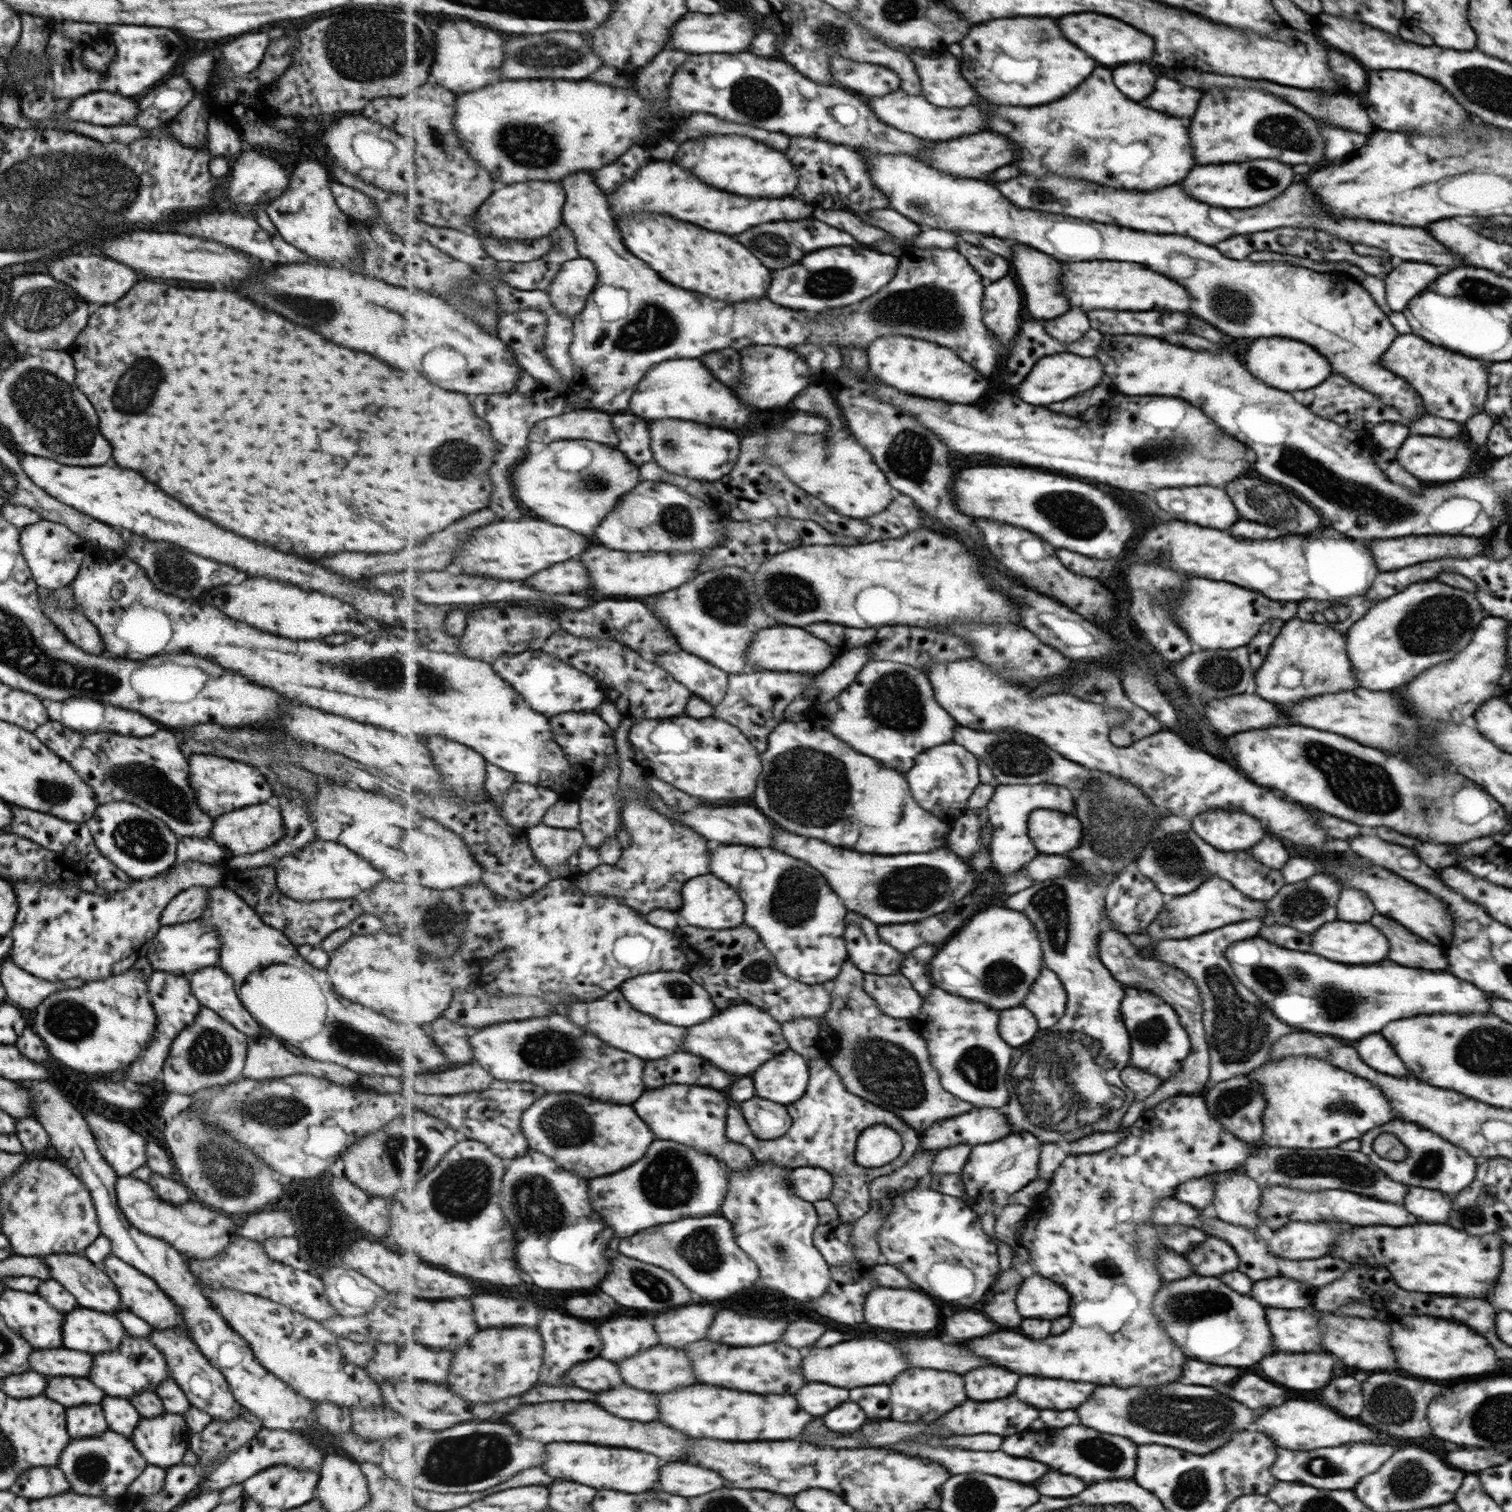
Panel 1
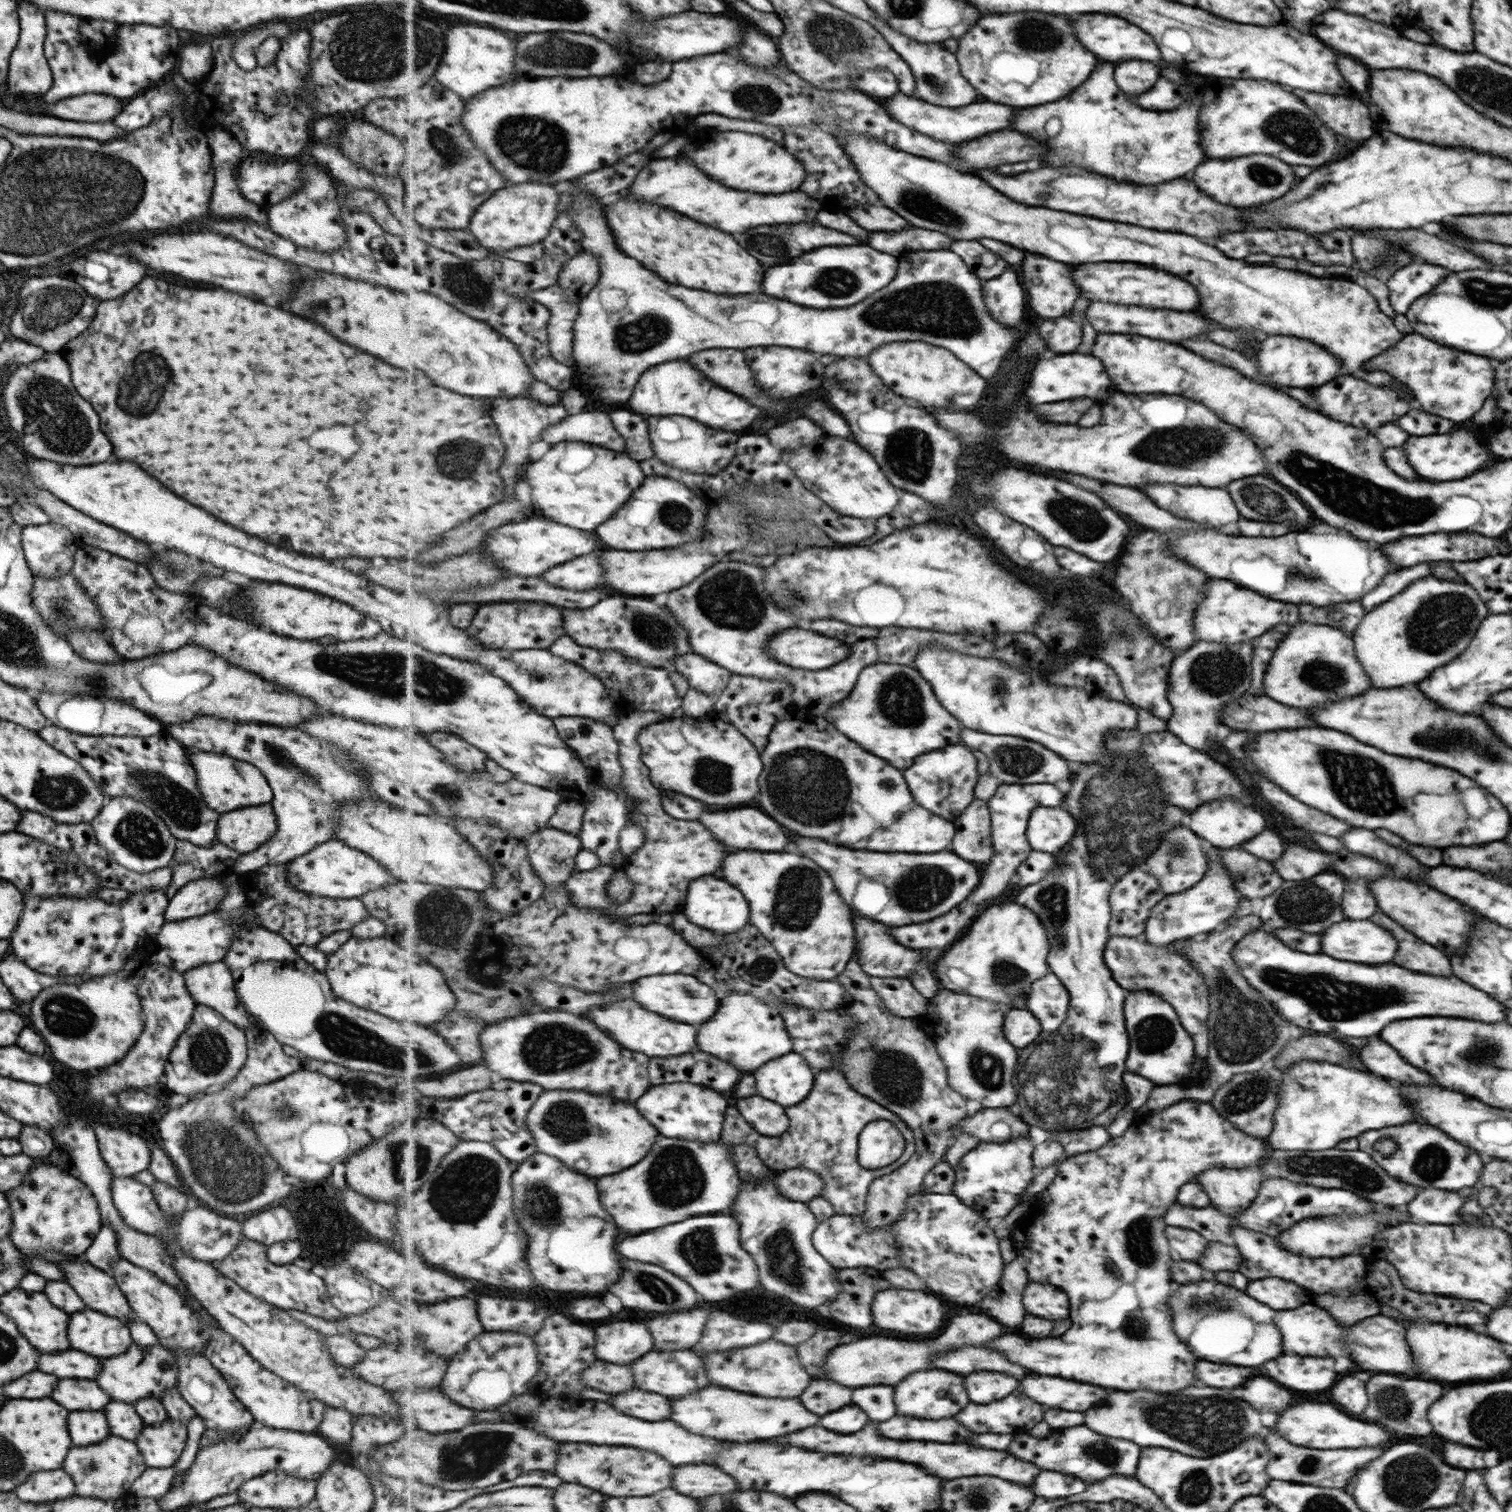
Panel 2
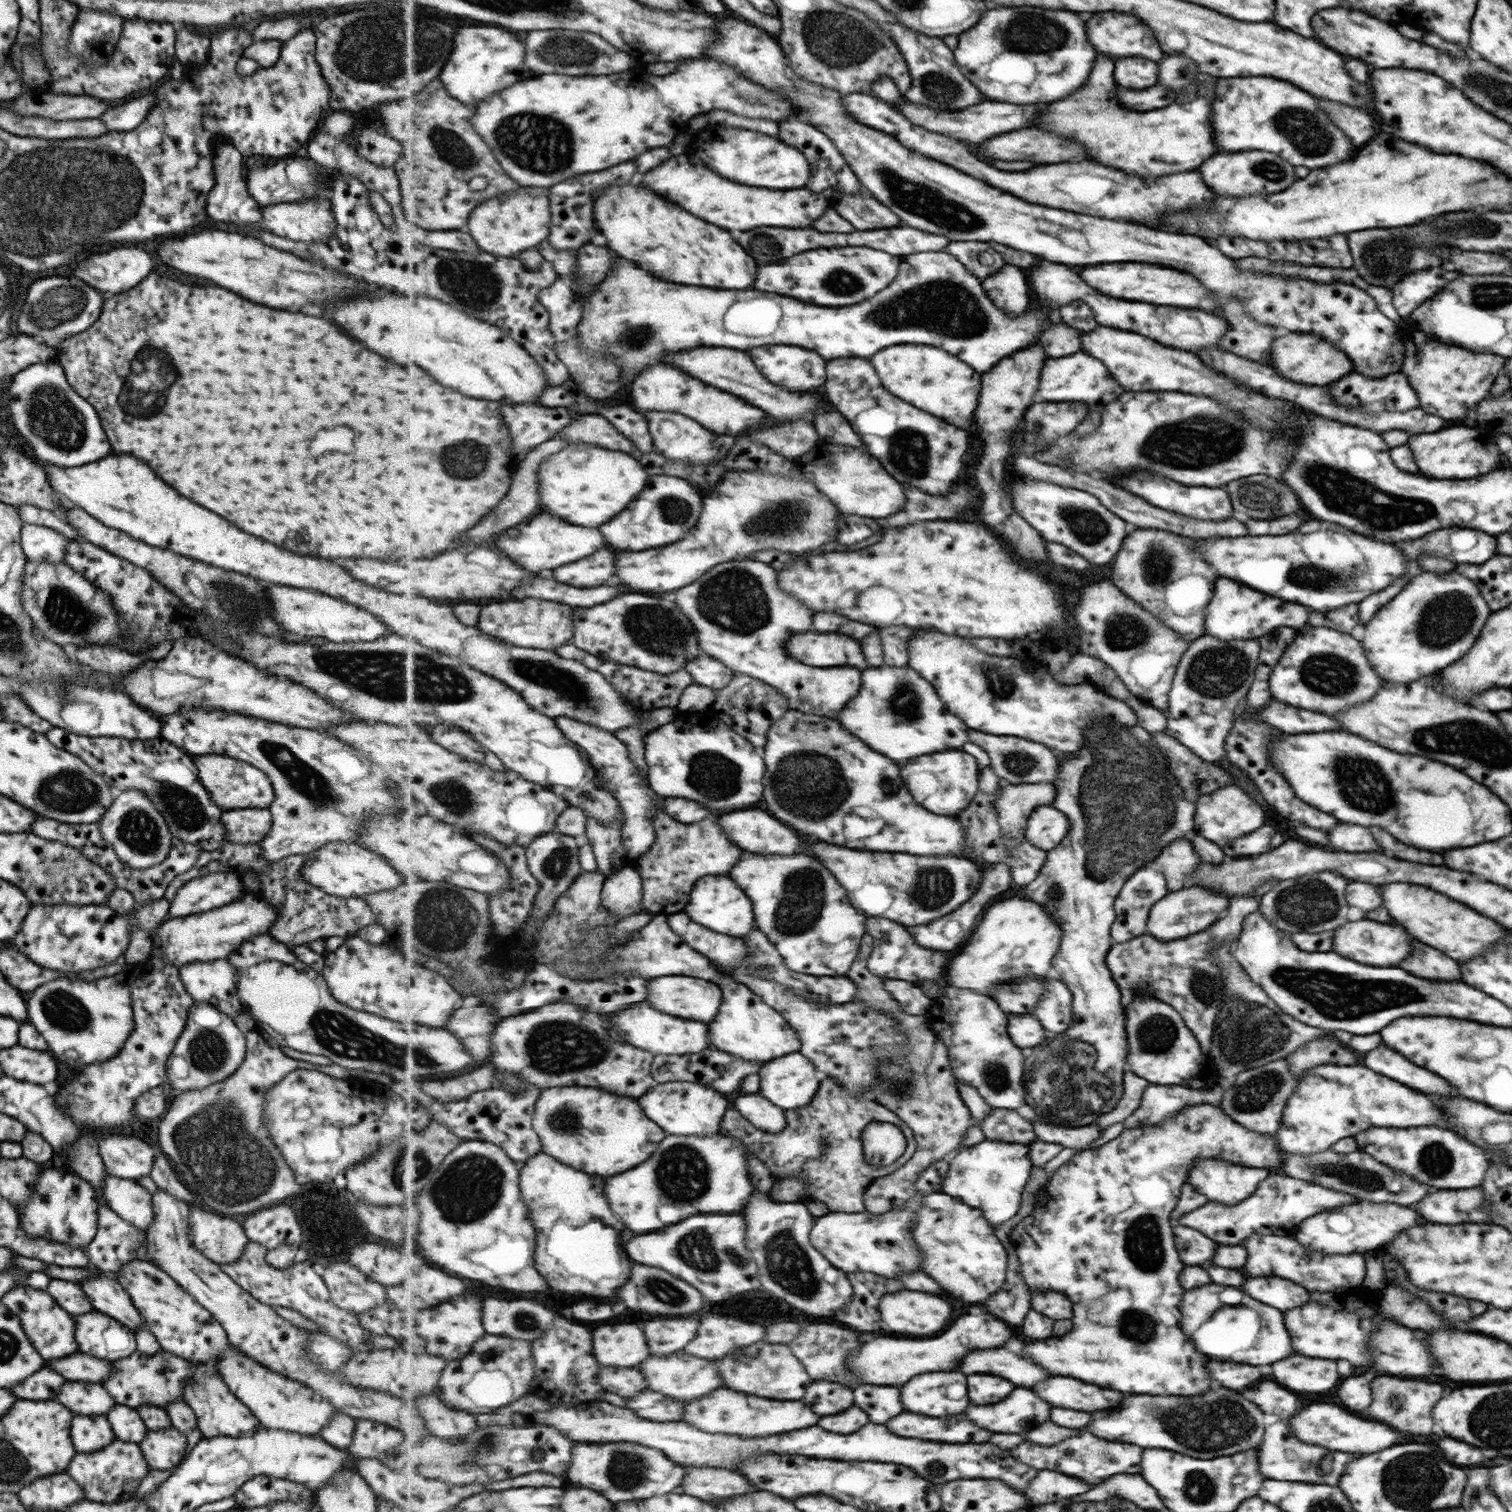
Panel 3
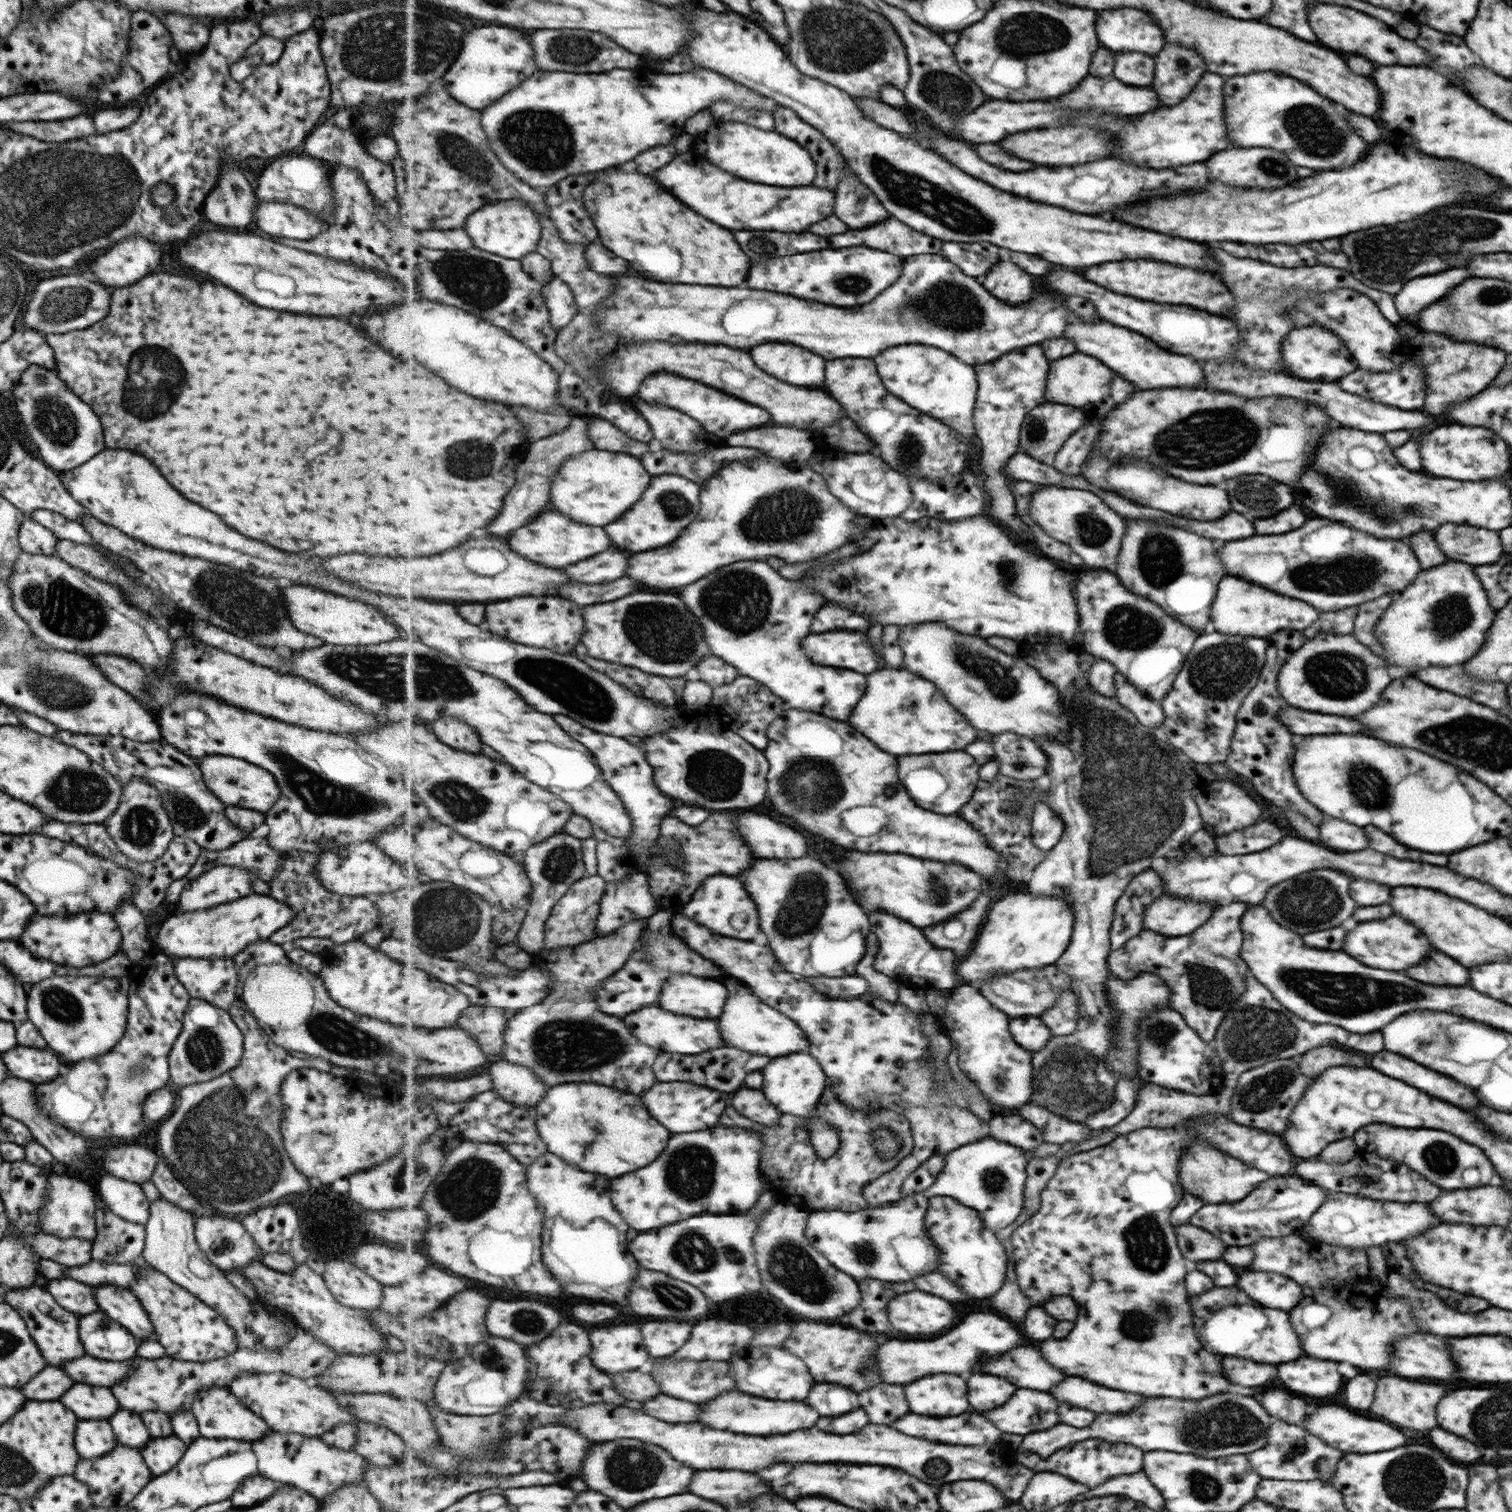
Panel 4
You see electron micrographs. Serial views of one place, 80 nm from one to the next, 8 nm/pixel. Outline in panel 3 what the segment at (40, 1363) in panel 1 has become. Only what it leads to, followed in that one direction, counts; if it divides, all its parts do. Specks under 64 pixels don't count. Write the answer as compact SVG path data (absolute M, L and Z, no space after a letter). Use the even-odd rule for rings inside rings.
M79 1352L63 1356L61 1360L47 1360L45 1366L61 1374L65 1380L83 1380L83 1382L101 1382L111 1372L109 1362L95 1360Z

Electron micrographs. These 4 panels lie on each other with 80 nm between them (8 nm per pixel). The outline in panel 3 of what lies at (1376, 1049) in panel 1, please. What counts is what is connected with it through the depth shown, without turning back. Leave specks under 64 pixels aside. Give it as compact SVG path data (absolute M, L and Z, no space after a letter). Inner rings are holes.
M1381 1046L1377 1052L1365 1052L1363 1066L1373 1068L1373 1072L1381 1072L1381 1076L1389 1076L1391 1080L1401 1080L1401 1084L1409 1084L1409 1088L1417 1088L1425 1094L1437 1094L1437 1096L1455 1096L1455 1090L1447 1086L1443 1078L1437 1074L1427 1072L1425 1068L1419 1068L1399 1056L1397 1052Z

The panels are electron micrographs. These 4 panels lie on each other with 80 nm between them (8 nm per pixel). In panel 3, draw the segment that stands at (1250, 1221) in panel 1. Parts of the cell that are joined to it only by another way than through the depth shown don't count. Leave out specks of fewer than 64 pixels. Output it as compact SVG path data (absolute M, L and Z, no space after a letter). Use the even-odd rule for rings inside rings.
M1206 1158L1205 1160L1197 1160L1192 1164L1192 1167L1188 1171L1187 1182L1193 1186L1197 1192L1206 1196L1209 1202L1233 1206L1251 1196L1259 1184L1267 1179L1270 1174L1271 1172L1264 1168L1243 1167L1233 1164L1232 1161L1229 1160Z

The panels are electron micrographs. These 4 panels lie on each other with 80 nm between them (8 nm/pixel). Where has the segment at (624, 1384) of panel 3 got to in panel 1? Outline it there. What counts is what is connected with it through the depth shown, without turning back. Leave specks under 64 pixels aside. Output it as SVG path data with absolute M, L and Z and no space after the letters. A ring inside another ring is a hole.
M601 1356L588 1360L572 1368L568 1372L569 1378L565 1378L567 1386L579 1386L583 1390L609 1390L611 1386L621 1386L624 1382L619 1374L619 1365Z

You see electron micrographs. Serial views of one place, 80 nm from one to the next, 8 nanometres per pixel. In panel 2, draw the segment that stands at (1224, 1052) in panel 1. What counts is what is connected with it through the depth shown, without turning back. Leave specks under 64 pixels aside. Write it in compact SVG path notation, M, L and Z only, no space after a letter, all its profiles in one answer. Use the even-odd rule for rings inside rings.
M1253 913L1212 931L1203 941L1189 941L1176 945L1176 950L1189 964L1192 964L1192 968L1200 972L1208 988L1207 1037L1210 1041L1207 1056L1208 1076L1197 1085L1155 1085L1148 1094L1145 1104L1135 1110L1134 1120L1151 1118L1155 1112L1161 1112L1163 1108L1182 1099L1207 1103L1215 1089L1229 1082L1232 1076L1243 1072L1257 1072L1266 1064L1286 1069L1293 1063L1310 1060L1345 1066L1345 1058L1349 1052L1341 1042L1327 1036L1301 1036L1303 1032L1311 1032L1311 1030L1299 1028L1281 1017L1275 1006L1265 1000L1244 979L1240 969L1237 968L1231 957L1236 942L1241 940L1246 932L1260 927L1262 922L1257 914Z

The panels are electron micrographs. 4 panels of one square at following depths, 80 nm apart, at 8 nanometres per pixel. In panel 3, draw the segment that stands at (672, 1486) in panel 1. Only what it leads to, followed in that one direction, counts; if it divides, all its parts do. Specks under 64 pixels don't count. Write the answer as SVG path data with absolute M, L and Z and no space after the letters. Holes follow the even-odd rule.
M689 1468L683 1493L701 1497L701 1500L725 1500L747 1494L751 1484L739 1474L723 1468Z

